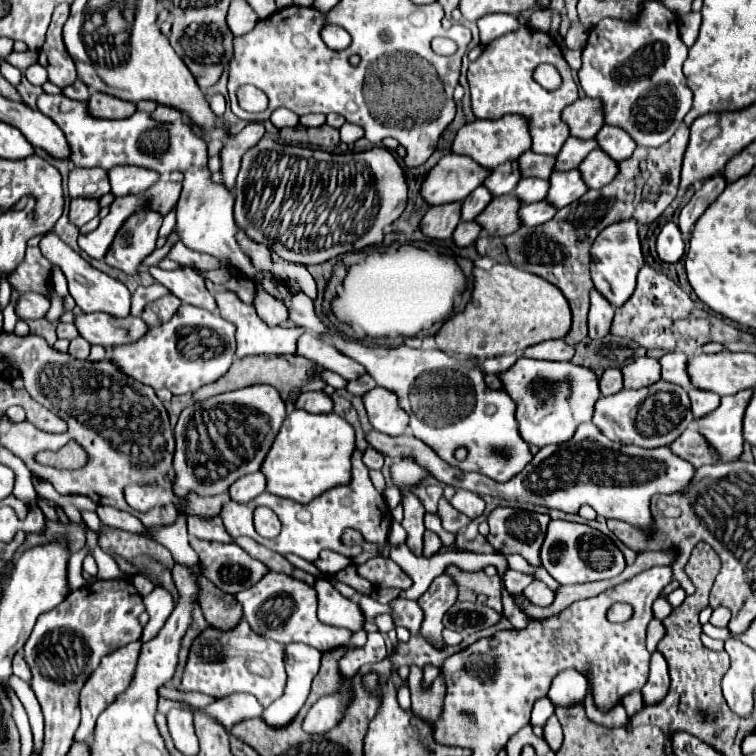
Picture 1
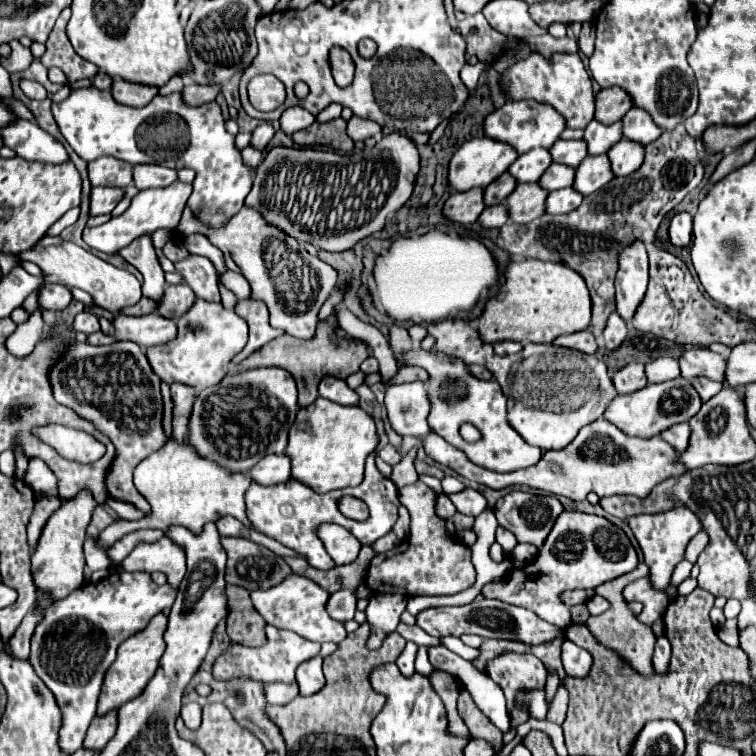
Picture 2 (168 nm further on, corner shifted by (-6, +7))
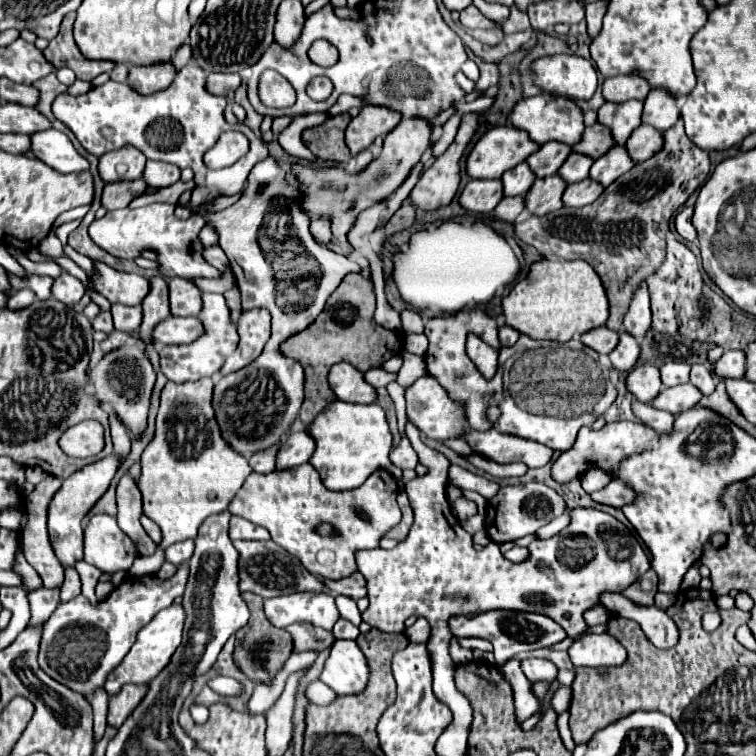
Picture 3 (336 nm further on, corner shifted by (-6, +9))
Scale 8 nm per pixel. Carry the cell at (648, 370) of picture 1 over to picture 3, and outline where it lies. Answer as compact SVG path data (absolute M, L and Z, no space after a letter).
M667 362L659 368L661 372L661 382L663 386L677 386L689 382L689 366L683 362Z

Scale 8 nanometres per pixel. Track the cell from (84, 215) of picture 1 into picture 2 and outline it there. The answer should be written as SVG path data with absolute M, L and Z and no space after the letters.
M93 188L91 190L91 216L111 214L117 202L125 196L125 188Z

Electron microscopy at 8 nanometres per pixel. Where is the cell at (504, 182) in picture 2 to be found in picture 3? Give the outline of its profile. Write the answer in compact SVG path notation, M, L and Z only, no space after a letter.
M521 162L519 166L507 170L501 178L503 182L503 194L505 196L523 196L531 184L535 180L535 174L529 170L529 166L525 162Z

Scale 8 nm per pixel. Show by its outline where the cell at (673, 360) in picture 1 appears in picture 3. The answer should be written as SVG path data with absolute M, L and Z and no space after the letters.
M729 350L725 352L711 368L715 378L743 378L743 370L745 370L745 354L743 350Z

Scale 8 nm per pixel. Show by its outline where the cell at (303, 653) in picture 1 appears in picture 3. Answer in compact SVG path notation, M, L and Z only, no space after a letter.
M335 640L319 676L337 694L357 694L367 684L367 662L355 640Z

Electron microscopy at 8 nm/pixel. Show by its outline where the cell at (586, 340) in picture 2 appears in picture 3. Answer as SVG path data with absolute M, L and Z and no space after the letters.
M601 326L601 328L589 330L587 334L581 334L579 340L599 354L609 354L619 340L619 332L613 332L613 330L607 330L605 326Z

